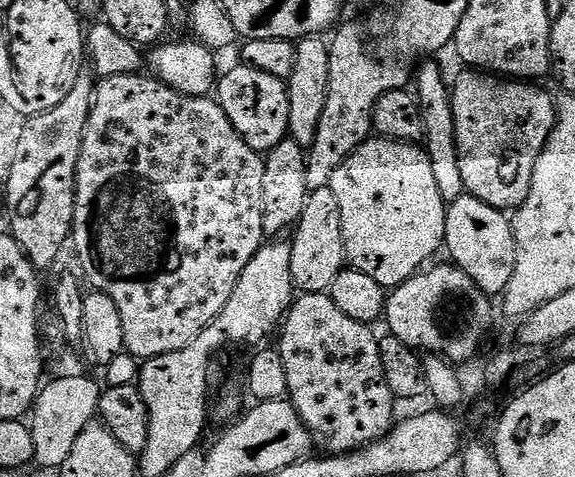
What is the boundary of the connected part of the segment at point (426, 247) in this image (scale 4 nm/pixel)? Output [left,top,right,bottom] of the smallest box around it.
[328,136,448,291]

